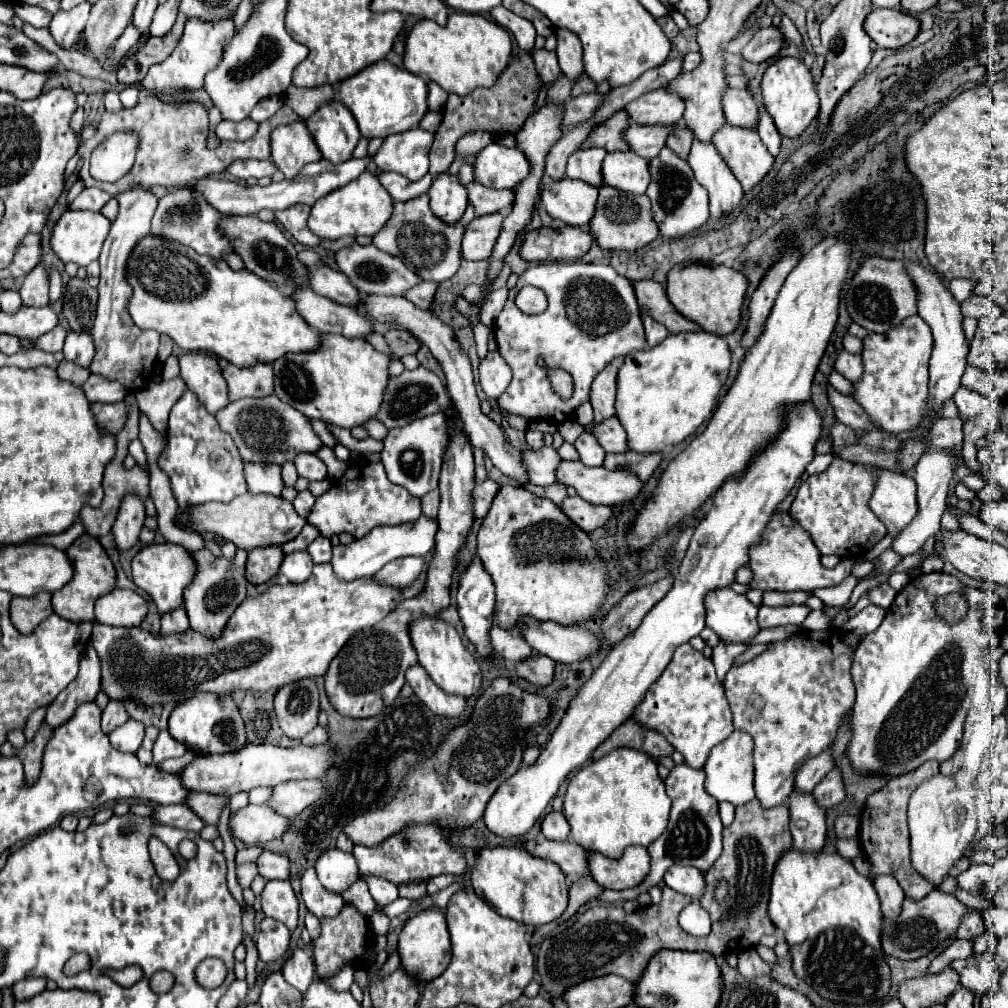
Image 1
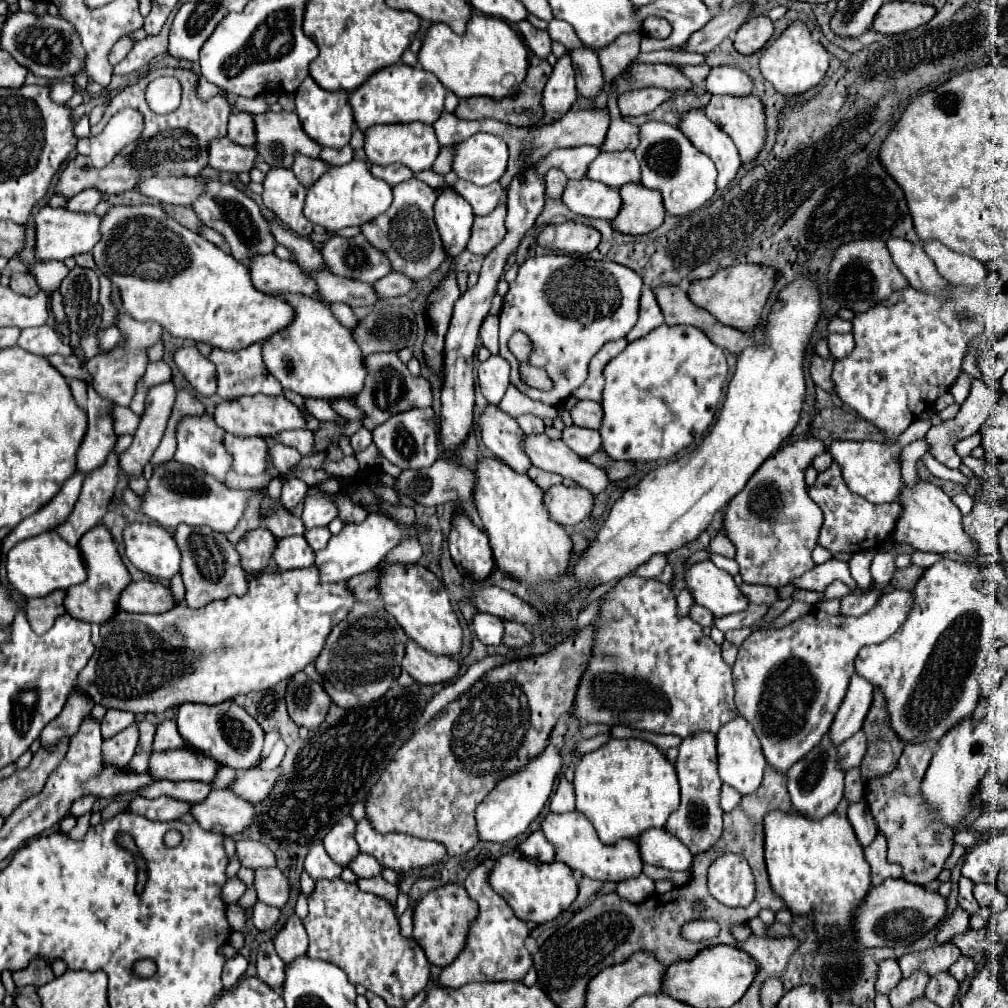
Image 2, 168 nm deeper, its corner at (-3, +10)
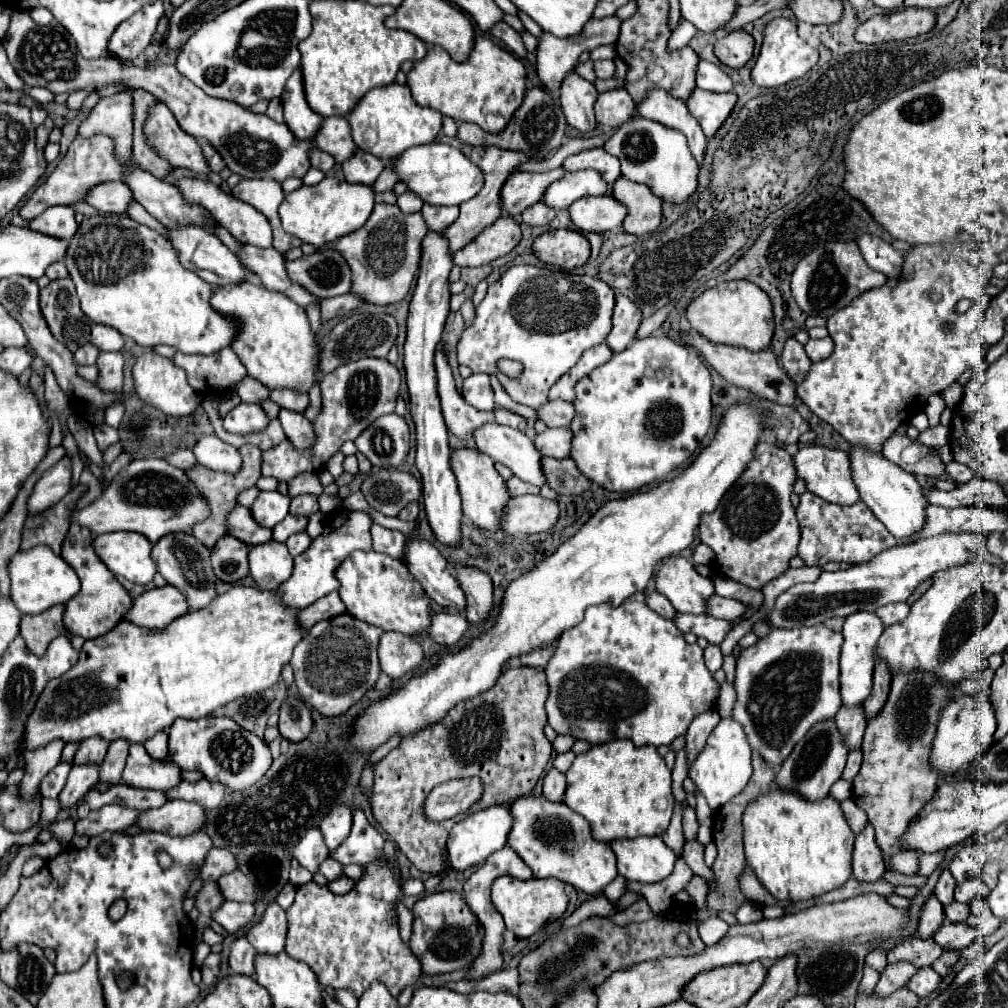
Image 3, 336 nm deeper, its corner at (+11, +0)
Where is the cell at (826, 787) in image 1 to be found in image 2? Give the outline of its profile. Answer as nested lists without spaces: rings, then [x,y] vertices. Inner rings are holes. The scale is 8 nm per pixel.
[[[864,730],[856,732],[852,738],[848,738],[848,742],[838,746],[838,756],[840,756],[840,766],[844,770],[850,770],[854,766],[858,766],[866,754],[868,742],[866,742],[866,734]]]

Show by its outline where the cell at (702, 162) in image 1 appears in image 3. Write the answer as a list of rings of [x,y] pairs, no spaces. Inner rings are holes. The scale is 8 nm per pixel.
[[[652,90],[648,92],[648,98],[640,104],[640,116],[654,120],[666,128],[674,128],[682,132],[688,140],[690,152],[694,154],[698,166],[704,166],[704,154],[708,146],[708,138],[704,136],[698,120],[690,116],[686,104],[678,98],[668,96],[664,90]]]

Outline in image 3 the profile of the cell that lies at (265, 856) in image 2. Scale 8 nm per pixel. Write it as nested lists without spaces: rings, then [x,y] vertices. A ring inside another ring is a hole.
[[[212,848],[210,856],[206,856],[206,864],[202,866],[202,872],[198,874],[198,878],[202,878],[204,882],[208,880],[218,880],[224,874],[230,874],[238,870],[238,862],[234,860],[234,854],[226,852],[224,848]]]

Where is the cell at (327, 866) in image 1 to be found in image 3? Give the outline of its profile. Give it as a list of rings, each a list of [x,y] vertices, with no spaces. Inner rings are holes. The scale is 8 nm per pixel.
[[[334,808],[320,824],[320,832],[324,836],[324,844],[330,852],[334,852],[350,834],[352,826],[352,810],[350,808]]]

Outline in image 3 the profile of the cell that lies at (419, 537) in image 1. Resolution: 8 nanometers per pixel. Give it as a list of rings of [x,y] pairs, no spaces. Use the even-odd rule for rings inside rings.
[[[330,512],[326,514],[324,520],[324,530],[318,538],[312,540],[310,548],[302,554],[294,558],[294,572],[290,576],[290,580],[286,580],[286,584],[282,584],[278,588],[278,594],[282,596],[282,602],[286,606],[292,608],[306,608],[312,602],[316,602],[318,598],[334,592],[340,588],[338,578],[336,578],[336,570],[338,564],[342,564],[346,560],[346,556],[350,556],[350,552],[354,550],[372,550],[372,538],[370,538],[370,516],[364,512]]]

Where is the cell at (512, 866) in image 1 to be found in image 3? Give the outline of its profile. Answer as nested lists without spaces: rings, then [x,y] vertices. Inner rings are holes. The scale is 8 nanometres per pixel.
[[[500,876],[492,884],[492,904],[502,914],[506,928],[518,938],[530,938],[536,934],[546,922],[560,918],[568,906],[568,896],[564,892],[564,884],[554,878],[532,878],[518,880],[512,876]]]

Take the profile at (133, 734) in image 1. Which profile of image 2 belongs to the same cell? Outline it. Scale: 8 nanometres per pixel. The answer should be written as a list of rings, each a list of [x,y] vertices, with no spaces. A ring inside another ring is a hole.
[[[132,724],[126,730],[122,730],[120,734],[116,734],[114,738],[104,740],[102,744],[104,764],[112,768],[124,768],[130,762],[130,758],[134,756],[136,744],[138,744],[138,728],[136,724]]]

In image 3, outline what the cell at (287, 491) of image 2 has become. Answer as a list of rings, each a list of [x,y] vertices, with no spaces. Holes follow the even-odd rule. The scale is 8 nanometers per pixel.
[[[278,490],[274,492],[260,492],[260,496],[256,498],[256,502],[252,504],[252,514],[254,520],[266,528],[274,528],[280,520],[286,518],[288,514],[288,504],[290,498],[280,494]]]

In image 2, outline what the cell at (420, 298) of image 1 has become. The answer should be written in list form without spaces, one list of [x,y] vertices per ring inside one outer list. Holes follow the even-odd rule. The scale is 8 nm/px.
[[[392,272],[386,274],[384,278],[380,278],[380,282],[374,282],[372,288],[376,290],[378,298],[394,298],[394,296],[402,296],[406,294],[410,288],[414,286],[412,280],[408,280],[404,274],[400,272]]]

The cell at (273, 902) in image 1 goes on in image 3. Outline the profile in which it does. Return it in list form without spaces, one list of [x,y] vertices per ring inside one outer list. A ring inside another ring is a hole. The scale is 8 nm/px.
[[[240,870],[238,872],[230,872],[230,876],[222,876],[218,880],[218,886],[220,886],[220,892],[224,894],[226,900],[248,902],[248,904],[256,902],[254,882],[248,876],[244,876]]]

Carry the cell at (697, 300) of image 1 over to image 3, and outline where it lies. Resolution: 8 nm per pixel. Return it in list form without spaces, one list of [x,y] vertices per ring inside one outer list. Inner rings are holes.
[[[730,280],[704,290],[688,304],[686,318],[692,330],[716,344],[734,344],[756,352],[766,350],[774,334],[774,314],[770,298],[766,296],[766,292],[762,292],[762,288],[746,280]]]

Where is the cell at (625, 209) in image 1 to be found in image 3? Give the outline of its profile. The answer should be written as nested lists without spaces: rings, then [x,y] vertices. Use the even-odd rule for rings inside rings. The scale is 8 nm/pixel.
[[[620,176],[612,184],[610,194],[628,210],[622,224],[626,234],[646,236],[658,228],[662,218],[662,202],[650,192],[650,188],[646,188],[644,184],[634,184]]]

